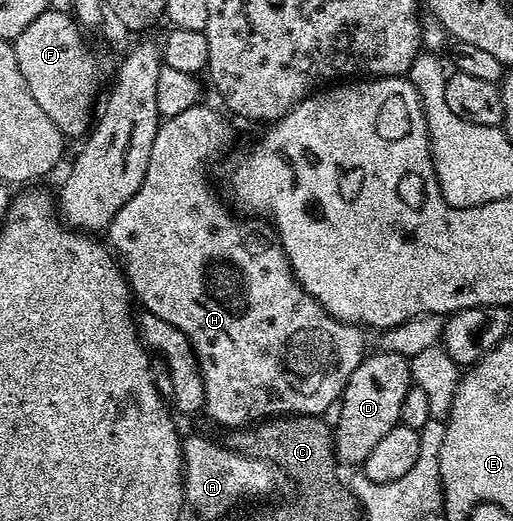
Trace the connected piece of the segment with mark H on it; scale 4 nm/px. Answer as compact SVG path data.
M199 104L192 108L184 108L176 116L165 119L159 125L156 132L156 140L152 140L152 156L148 156L148 172L144 172L144 184L116 216L112 216L110 225L106 227L105 237L110 237L108 246L116 255L117 261L122 267L122 273L126 275L126 283L130 286L131 295L142 301L142 310L152 312L160 316L160 320L168 320L172 328L178 328L190 343L190 349L194 351L198 359L198 371L202 377L202 405L204 414L207 414L214 422L219 422L225 428L242 428L247 424L257 423L267 416L293 416L295 414L325 415L325 410L335 405L341 399L342 390L346 386L348 376L362 363L366 342L362 339L363 327L349 322L337 322L331 314L312 296L308 296L302 287L294 281L294 274L290 271L290 262L286 259L286 253L278 245L275 235L269 229L261 226L261 221L245 222L234 214L226 211L226 206L214 195L210 182L206 179L206 165L210 158L214 158L226 146L230 138L230 130L226 122L210 106Z

